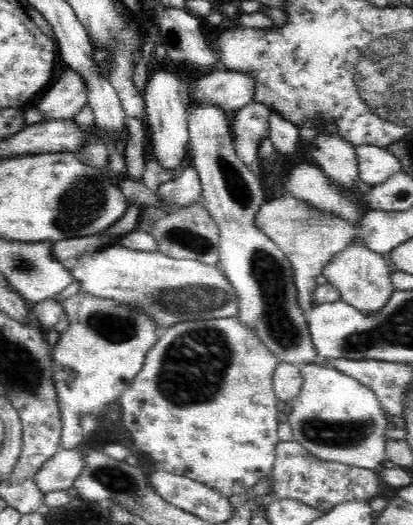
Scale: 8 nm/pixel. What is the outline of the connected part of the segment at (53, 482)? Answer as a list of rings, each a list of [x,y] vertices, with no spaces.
[[[86,449],[59,450],[52,459],[43,465],[36,476],[37,486],[44,495],[53,491],[67,491],[86,467],[84,452]]]

